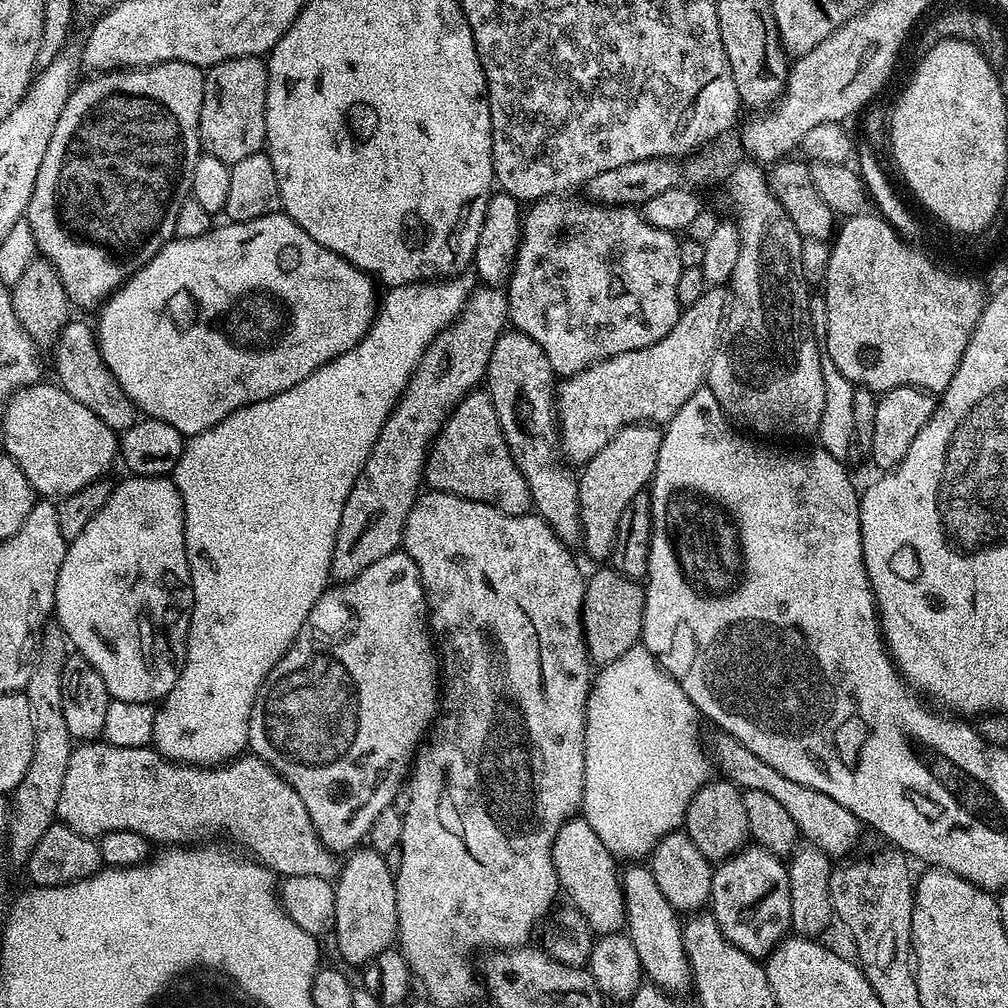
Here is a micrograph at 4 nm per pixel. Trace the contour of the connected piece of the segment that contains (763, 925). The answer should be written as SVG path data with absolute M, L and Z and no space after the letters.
M745 846L730 859L719 861L712 874L710 911L724 937L734 946L738 946L738 950L753 958L766 958L785 939L786 933L792 927L787 863L770 850L759 846Z

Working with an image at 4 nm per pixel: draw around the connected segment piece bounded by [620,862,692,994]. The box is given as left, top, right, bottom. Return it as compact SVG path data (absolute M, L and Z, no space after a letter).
M636 862L633 868L623 869L620 885L624 891L624 923L626 935L634 942L638 950L640 971L651 983L669 994L689 991L692 982L692 971L688 968L688 959L684 949L684 930L681 917L658 890L654 882L651 867Z

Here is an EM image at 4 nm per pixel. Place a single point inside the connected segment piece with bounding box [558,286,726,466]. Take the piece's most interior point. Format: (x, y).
(650, 385)

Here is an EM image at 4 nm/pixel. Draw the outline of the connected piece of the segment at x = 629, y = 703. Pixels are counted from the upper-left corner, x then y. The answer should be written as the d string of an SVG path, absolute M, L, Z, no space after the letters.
M643 646L626 650L626 654L622 654L620 658L614 658L614 662L603 665L595 673L592 690L588 693L588 714L584 718L586 774L584 775L582 816L588 821L588 825L594 830L594 834L598 834L598 838L602 838L602 842L612 851L613 856L617 858L623 858L623 856L647 857L662 837L677 831L683 825L684 815L694 798L694 794L698 794L698 790L702 785L708 783L714 772L714 764L709 753L706 748L706 753L704 753L704 748L700 745L700 724L702 725L701 717L698 715L696 707L690 702L690 698L686 698L682 686L678 686L678 682L674 682L674 678L668 671L661 668L660 663Z

